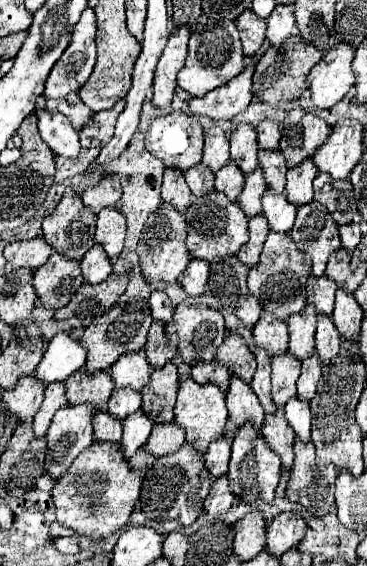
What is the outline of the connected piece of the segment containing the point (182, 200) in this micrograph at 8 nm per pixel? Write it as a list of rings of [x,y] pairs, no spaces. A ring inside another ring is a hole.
[[[164,170],[164,184],[162,184],[162,202],[172,204],[178,212],[186,212],[190,206],[192,194],[184,182],[184,174],[180,170]]]

